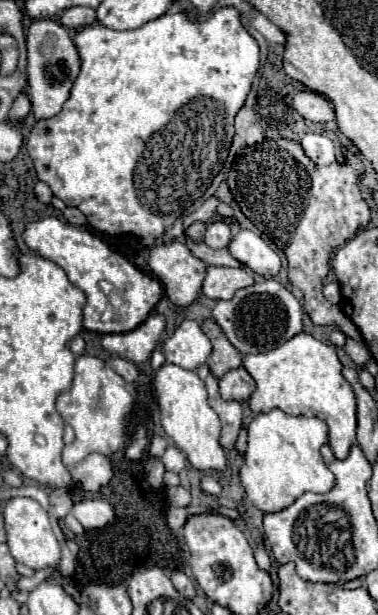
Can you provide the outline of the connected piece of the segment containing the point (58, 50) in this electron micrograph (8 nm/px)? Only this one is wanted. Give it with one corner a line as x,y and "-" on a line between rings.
32,20
28,34
26,34
26,46
28,46
28,98
32,102
32,114
42,118
56,116
64,102
70,96
70,88
80,72
80,56
74,46
74,40
70,32
56,20

